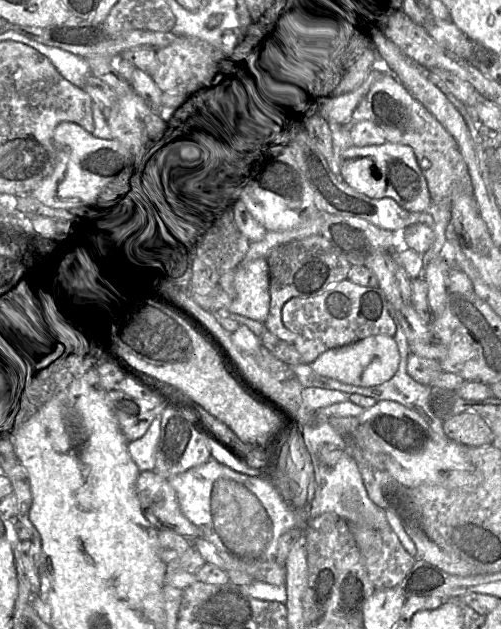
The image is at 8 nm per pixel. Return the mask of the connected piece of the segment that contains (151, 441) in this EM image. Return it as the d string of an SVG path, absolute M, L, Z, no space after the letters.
M160 415L150 424L147 432L139 439L129 442L128 451L139 471L151 471L155 466L155 449L160 436Z

